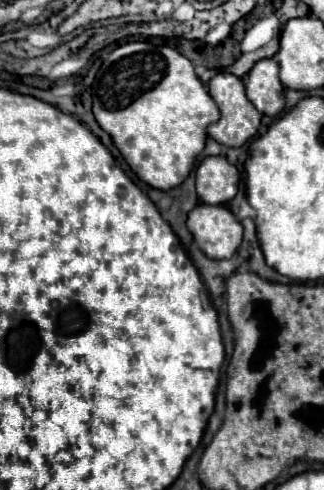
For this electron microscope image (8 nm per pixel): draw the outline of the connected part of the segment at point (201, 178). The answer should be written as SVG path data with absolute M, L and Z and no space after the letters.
M205 157L197 167L197 195L201 203L227 205L237 195L239 171L225 157Z

